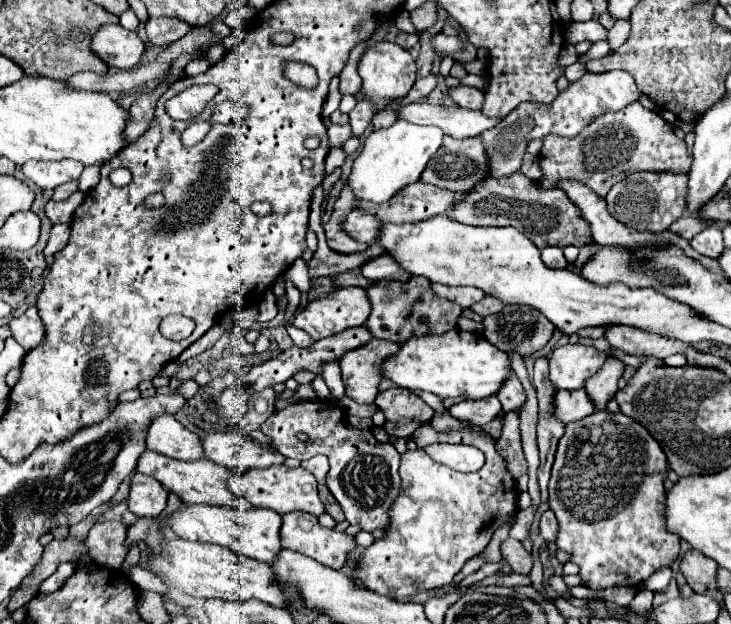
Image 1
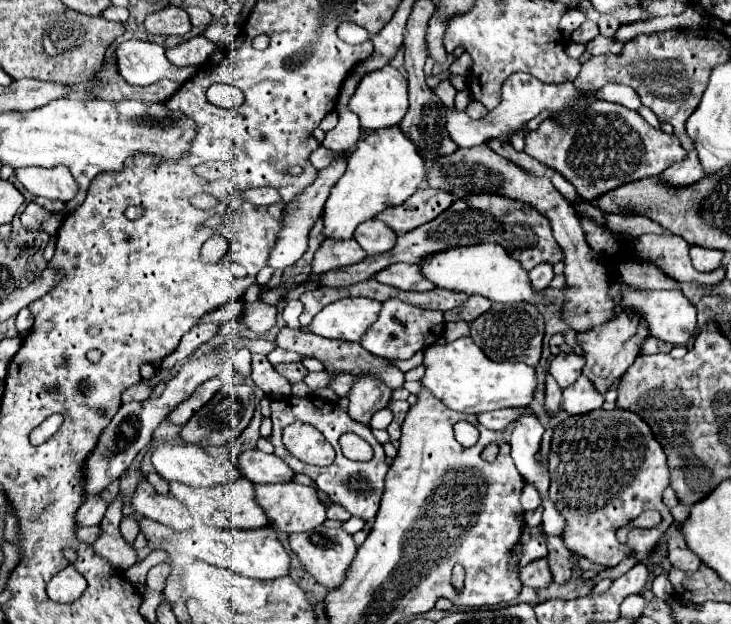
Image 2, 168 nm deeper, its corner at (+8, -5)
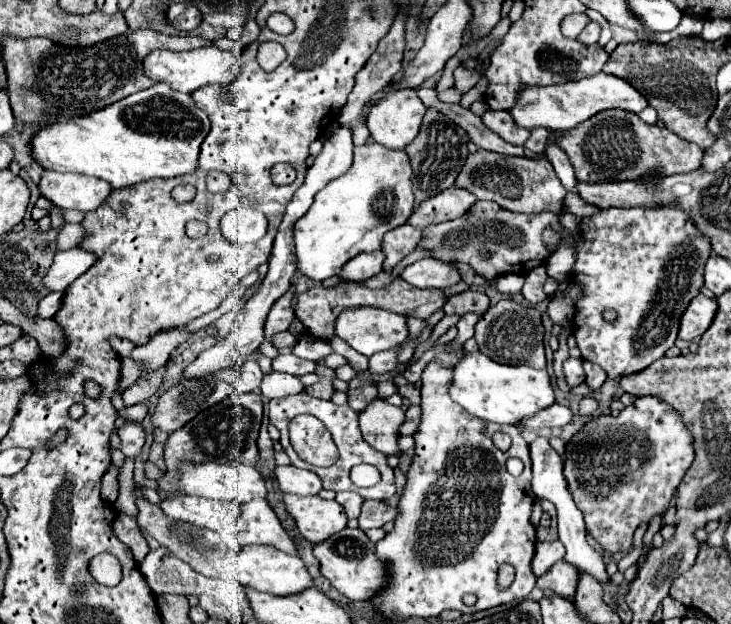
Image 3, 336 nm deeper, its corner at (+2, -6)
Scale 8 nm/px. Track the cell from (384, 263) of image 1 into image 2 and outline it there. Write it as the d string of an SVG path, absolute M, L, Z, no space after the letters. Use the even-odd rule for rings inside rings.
M392 264L376 274L378 282L400 288L400 290L432 290L434 286L420 276L420 270L416 264Z

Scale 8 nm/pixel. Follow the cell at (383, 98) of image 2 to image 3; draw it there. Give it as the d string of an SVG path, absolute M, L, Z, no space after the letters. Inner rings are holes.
M398 89L398 91L390 91L386 99L382 99L378 105L372 107L366 125L376 143L380 143L388 149L404 149L418 135L424 113L426 113L426 107L418 99L416 89Z

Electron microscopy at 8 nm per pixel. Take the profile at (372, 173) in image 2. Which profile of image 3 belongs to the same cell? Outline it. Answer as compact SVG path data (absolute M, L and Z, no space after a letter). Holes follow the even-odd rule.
M366 143L354 149L354 161L350 169L330 181L316 197L308 213L298 219L294 225L294 241L296 241L296 269L310 281L324 281L340 273L344 263L360 253L372 253L382 249L382 237L390 229L400 227L408 221L414 211L414 195L412 195L412 171L408 165L408 157L404 151L384 149L378 143Z

